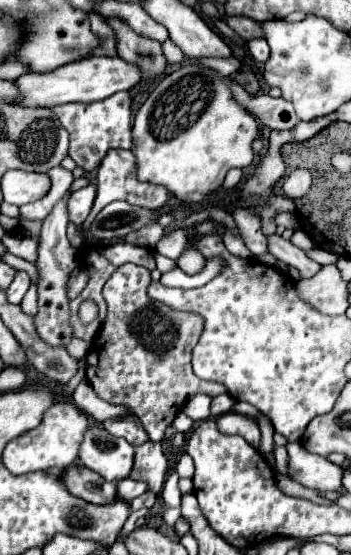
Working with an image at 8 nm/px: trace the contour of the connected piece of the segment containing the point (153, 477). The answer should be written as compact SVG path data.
M148 440L146 444L136 448L134 468L130 472L132 480L146 482L150 492L160 494L162 486L164 486L164 480L166 480L166 470L168 470L168 462L166 462L166 456L162 452L160 442L150 442Z

